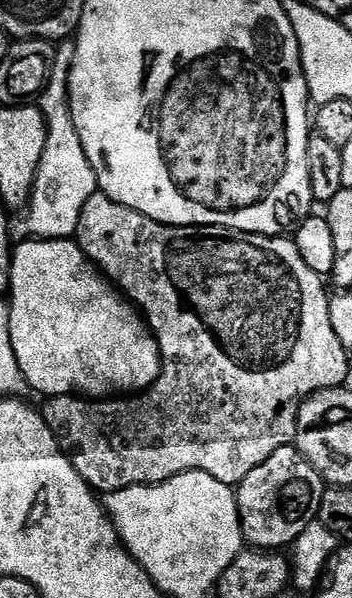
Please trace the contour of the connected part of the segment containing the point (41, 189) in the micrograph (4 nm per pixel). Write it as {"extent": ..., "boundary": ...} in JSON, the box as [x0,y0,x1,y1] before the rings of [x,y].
{"extent":[24,68,98,239],"boundary":[[[67,68],[53,69],[48,88],[38,98],[38,107],[48,121],[48,134],[36,182],[32,184],[32,199],[26,206],[28,218],[24,221],[24,229],[32,239],[75,238],[82,207],[86,207],[86,199],[90,199],[90,195],[98,192],[94,167],[90,167],[90,159],[86,159],[86,151],[72,114],[69,74]]]}

